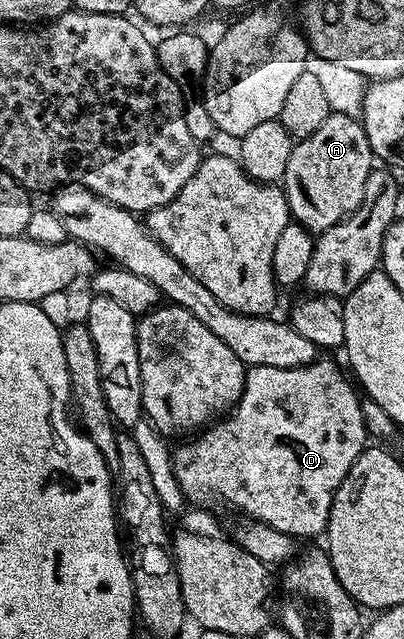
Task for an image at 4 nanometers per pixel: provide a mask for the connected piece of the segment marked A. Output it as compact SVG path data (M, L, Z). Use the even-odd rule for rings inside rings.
M331 112L328 118L324 118L324 123L320 125L320 130L316 130L316 134L295 143L288 158L284 191L291 217L311 234L327 232L333 224L338 224L345 216L355 212L362 201L364 182L368 182L368 174L375 171L375 168L376 157L368 146L368 134L364 134L361 123L355 117Z

